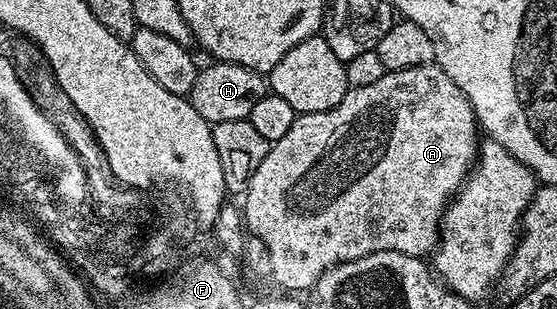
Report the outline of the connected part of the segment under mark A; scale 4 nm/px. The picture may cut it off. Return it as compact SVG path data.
M435 62L426 65L418 65L414 69L398 69L397 71L385 71L378 81L371 85L353 87L334 105L334 109L326 109L322 113L310 113L309 115L297 114L294 125L286 137L269 146L266 157L262 157L262 165L254 169L254 177L250 177L248 190L243 192L242 219L247 230L257 235L266 245L270 253L270 279L273 279L280 288L288 293L307 292L311 289L318 277L326 273L339 263L354 261L358 257L366 257L370 253L379 251L397 251L417 257L431 256L436 250L440 238L440 219L444 215L446 204L459 191L464 180L467 179L469 171L472 170L478 154L478 124L476 114L462 89L446 77L446 73Z

